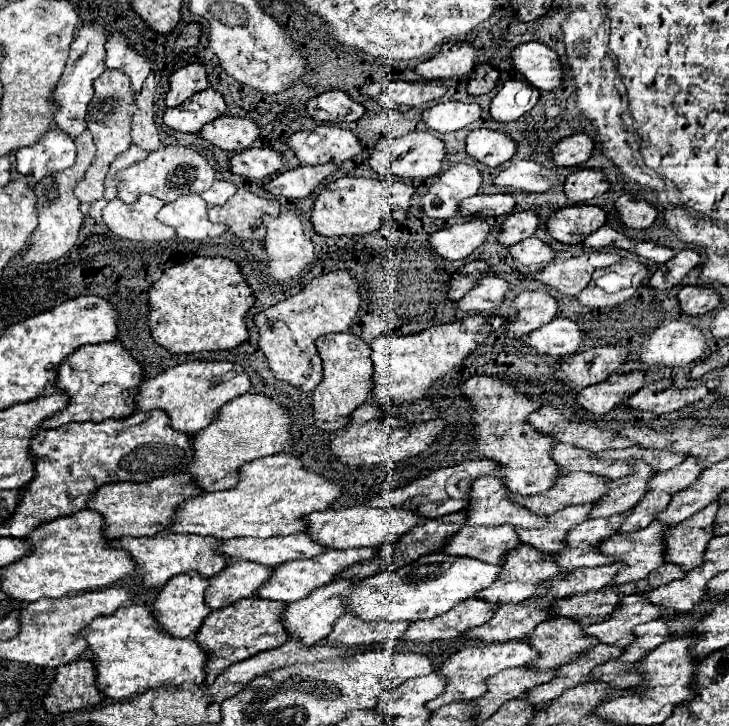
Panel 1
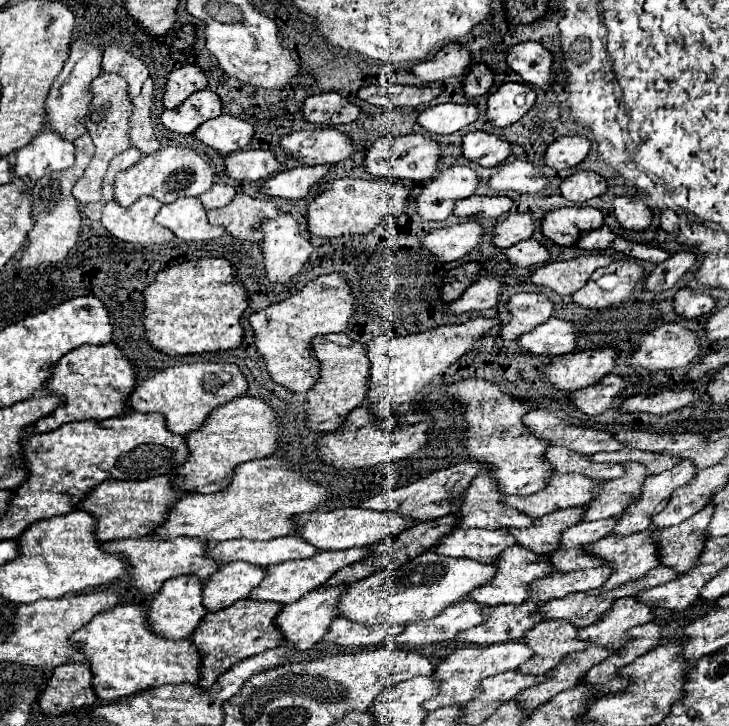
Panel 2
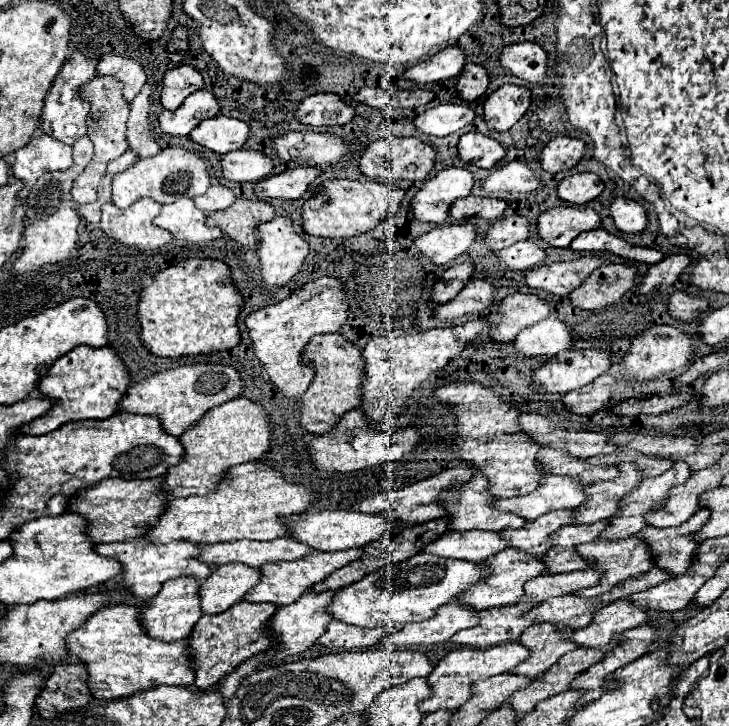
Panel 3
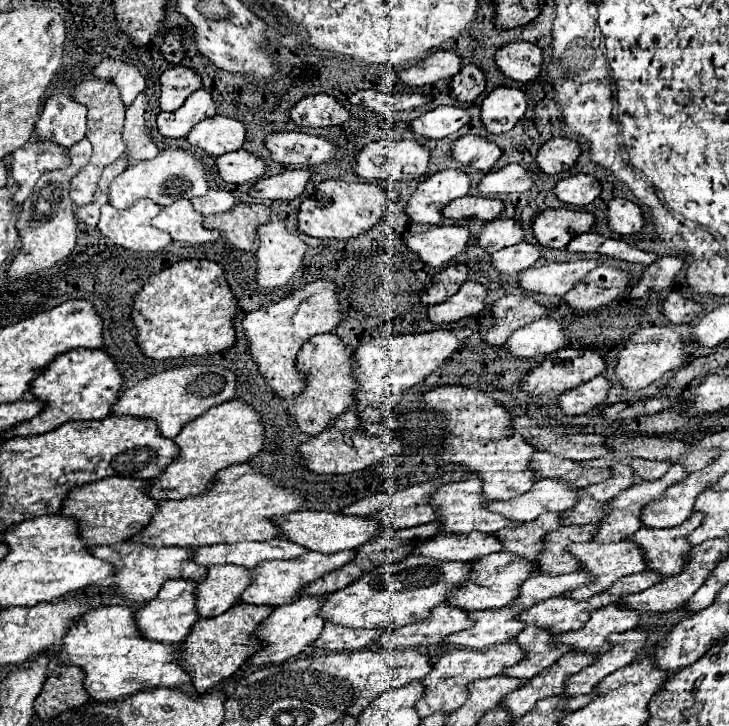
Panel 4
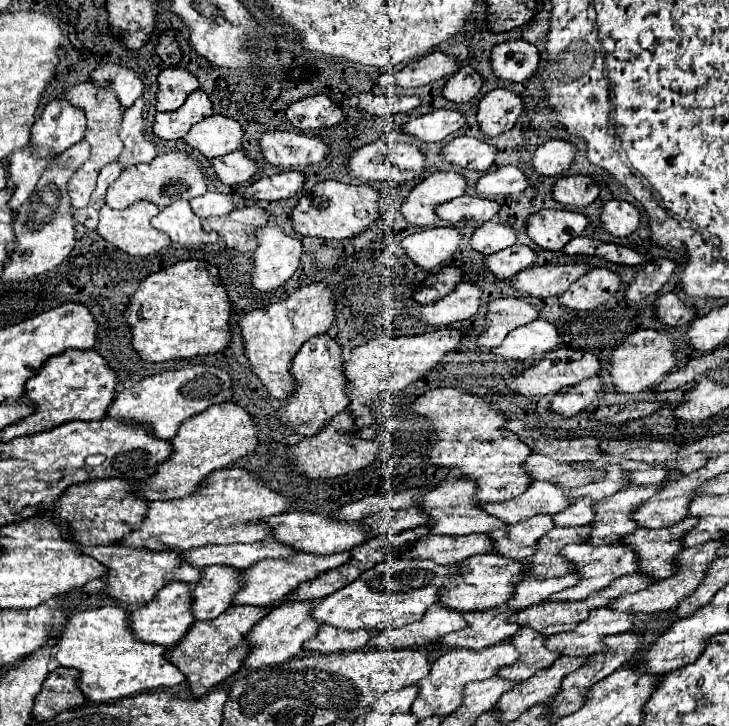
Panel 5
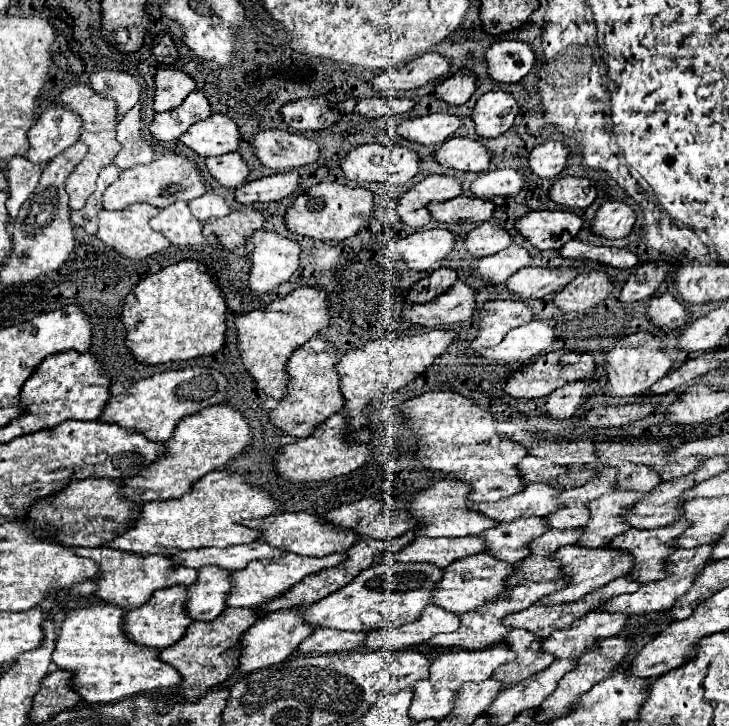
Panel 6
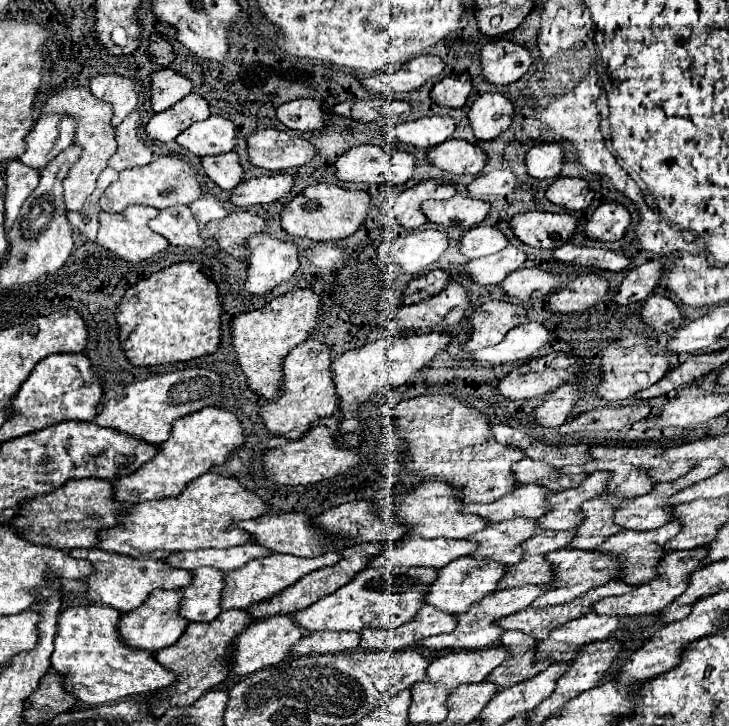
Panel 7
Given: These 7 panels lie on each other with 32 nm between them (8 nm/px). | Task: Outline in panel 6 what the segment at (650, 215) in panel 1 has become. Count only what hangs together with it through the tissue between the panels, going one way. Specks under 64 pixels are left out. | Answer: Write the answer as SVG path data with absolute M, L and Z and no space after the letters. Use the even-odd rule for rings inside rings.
M604 202L590 224L590 232L604 238L624 238L634 226L634 210L624 202Z

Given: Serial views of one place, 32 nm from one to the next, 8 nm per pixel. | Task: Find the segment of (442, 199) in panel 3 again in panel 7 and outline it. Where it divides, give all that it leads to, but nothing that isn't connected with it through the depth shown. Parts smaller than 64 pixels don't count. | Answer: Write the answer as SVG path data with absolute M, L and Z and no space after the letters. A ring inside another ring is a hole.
M420 182L412 188L406 188L402 194L392 198L392 210L390 210L390 198L378 204L378 212L386 218L394 218L396 224L408 228L408 230L418 230L420 226L428 224L428 220L424 220L424 214L420 212L420 204L428 198L434 200L448 200L452 198L452 194L456 194L456 188L444 182Z

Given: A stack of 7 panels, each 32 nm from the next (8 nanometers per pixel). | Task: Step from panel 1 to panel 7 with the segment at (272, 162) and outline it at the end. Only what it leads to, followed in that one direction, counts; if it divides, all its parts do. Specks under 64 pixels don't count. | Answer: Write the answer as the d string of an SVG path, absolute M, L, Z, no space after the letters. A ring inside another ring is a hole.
M236 152L204 156L204 158L200 158L200 164L202 164L206 176L222 190L232 190L242 180L242 174L244 174Z

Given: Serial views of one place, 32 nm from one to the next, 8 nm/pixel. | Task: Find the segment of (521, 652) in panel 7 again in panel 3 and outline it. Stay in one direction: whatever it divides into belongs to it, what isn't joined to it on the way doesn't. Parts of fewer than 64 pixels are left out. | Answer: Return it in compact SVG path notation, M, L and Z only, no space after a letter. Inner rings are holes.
M552 624L528 626L520 634L518 642L530 650L530 656L528 656L528 660L524 660L522 664L518 664L516 668L512 668L508 672L526 676L526 678L542 676L552 664L558 662L560 656L578 648L576 644L572 644L568 640L570 634L572 634L572 630L556 630L556 628L552 628Z

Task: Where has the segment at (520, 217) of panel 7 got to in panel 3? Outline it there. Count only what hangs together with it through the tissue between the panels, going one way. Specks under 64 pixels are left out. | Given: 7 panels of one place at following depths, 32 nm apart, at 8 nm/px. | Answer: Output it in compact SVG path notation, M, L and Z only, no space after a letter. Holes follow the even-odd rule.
M560 206L546 210L536 220L538 236L554 248L566 248L578 234L600 226L600 218L592 208Z

